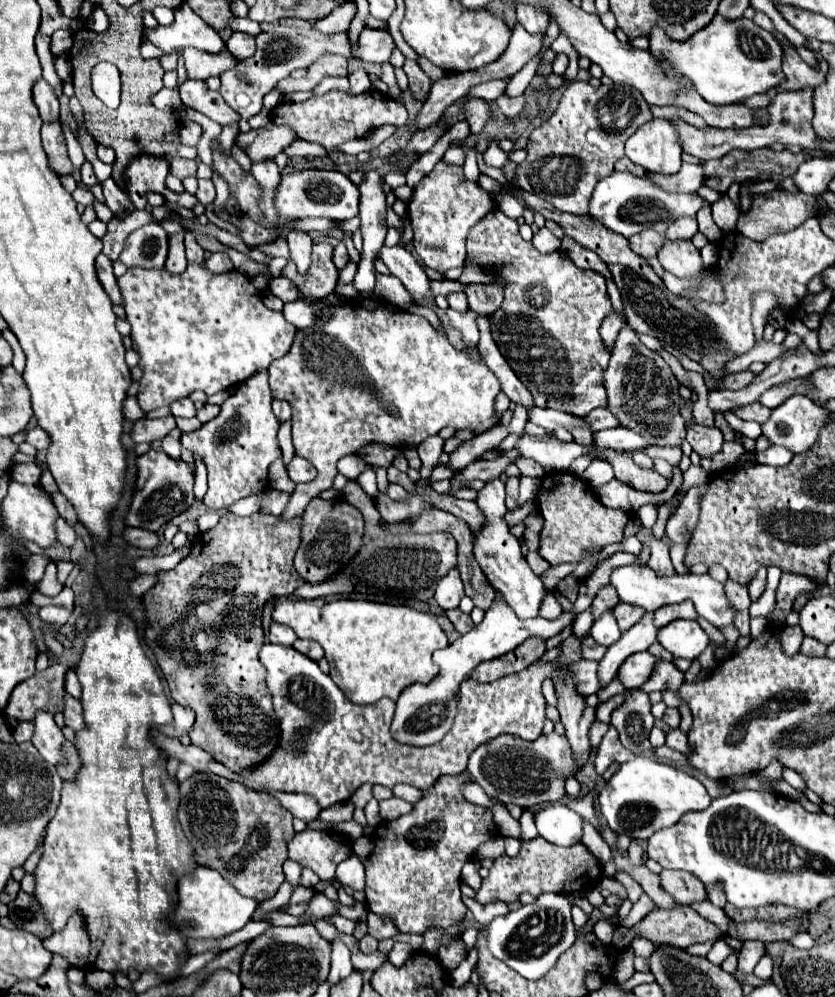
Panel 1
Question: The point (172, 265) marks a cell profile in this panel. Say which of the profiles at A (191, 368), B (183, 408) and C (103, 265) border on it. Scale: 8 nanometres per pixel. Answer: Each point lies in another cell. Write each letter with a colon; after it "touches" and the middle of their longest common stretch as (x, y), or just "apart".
A: touches (175, 274)
B: apart
C: apart

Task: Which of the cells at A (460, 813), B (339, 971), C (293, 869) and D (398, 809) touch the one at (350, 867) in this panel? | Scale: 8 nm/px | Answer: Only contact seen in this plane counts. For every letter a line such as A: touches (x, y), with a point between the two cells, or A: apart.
A: touches (365, 877)
B: apart
C: apart
D: apart

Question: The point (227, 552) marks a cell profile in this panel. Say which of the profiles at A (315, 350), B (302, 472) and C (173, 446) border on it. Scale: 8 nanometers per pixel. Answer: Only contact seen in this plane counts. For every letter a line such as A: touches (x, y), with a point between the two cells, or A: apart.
A: touches (289, 520)
B: apart
C: apart

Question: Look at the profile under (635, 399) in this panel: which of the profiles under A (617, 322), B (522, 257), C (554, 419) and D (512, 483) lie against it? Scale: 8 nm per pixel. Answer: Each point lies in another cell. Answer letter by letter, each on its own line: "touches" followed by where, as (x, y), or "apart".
A: touches (616, 338)
B: touches (602, 380)
C: apart
D: apart

